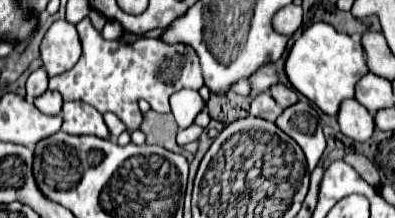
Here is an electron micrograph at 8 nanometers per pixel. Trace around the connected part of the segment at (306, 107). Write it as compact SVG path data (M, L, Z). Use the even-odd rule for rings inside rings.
M296 102L278 116L276 124L280 130L284 130L290 138L298 142L298 146L306 154L308 170L314 170L326 148L318 112L308 102Z

